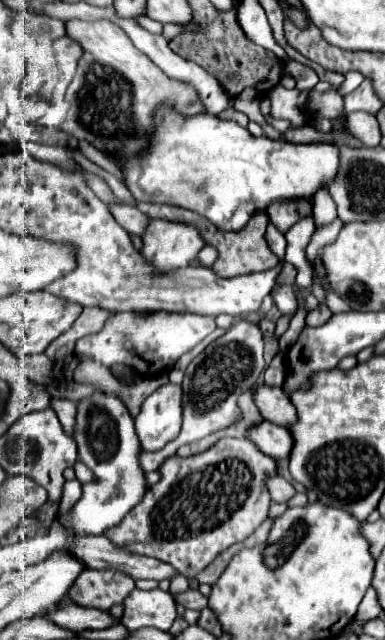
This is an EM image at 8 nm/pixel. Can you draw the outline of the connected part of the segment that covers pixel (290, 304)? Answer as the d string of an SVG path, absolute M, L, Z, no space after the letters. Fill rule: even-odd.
M280 286L272 292L272 296L274 296L274 304L282 312L282 316L292 316L296 312L298 304L296 304L296 296L292 292L292 286Z

